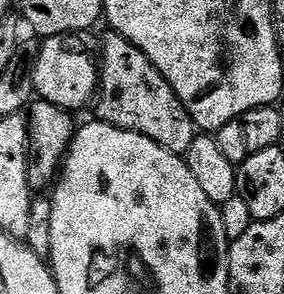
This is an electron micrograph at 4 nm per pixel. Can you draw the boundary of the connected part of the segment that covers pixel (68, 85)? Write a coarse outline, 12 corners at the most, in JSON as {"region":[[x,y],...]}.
{"region":[[44,38],[34,88],[69,112],[97,101],[98,46]]}

